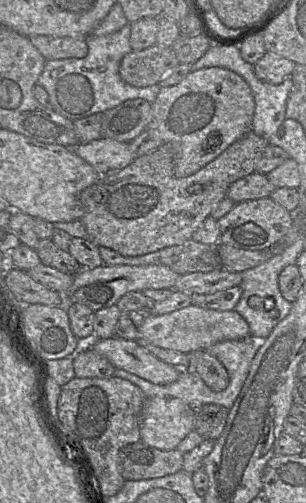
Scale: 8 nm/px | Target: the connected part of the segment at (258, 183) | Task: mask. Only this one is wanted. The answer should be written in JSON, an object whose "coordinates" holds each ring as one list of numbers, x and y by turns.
{"coordinates":[[254,172,232,183,227,197,239,203,269,197,275,189,267,175]]}

